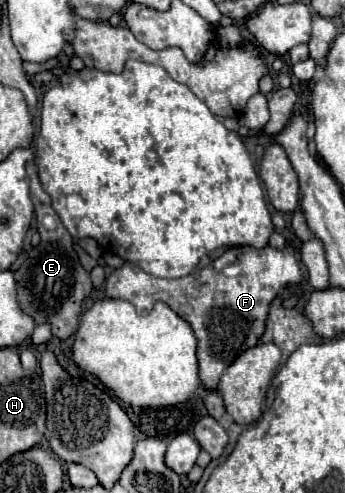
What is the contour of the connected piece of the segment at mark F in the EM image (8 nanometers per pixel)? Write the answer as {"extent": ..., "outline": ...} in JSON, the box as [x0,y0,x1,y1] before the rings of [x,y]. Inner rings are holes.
{"extent":[106,241,302,388],"outline":[[[290,241],[282,250],[272,248],[270,245],[262,250],[256,248],[230,248],[224,256],[216,258],[210,266],[192,272],[184,278],[176,278],[176,280],[164,280],[164,278],[156,278],[146,274],[144,270],[140,270],[136,264],[132,262],[124,262],[120,268],[116,268],[110,278],[106,280],[106,296],[110,298],[120,298],[120,300],[128,300],[130,304],[134,304],[136,312],[144,314],[150,312],[156,300],[166,302],[176,314],[180,314],[182,318],[186,318],[192,328],[194,334],[198,338],[198,362],[200,362],[200,380],[206,388],[216,388],[218,380],[222,376],[222,372],[226,370],[226,366],[244,350],[256,346],[258,336],[262,336],[264,332],[264,324],[266,324],[266,316],[268,316],[268,308],[270,302],[276,298],[278,290],[282,288],[282,284],[294,284],[302,280],[302,264],[299,260],[298,253],[295,252]],[[218,296],[224,296],[224,302],[218,302]]]}

